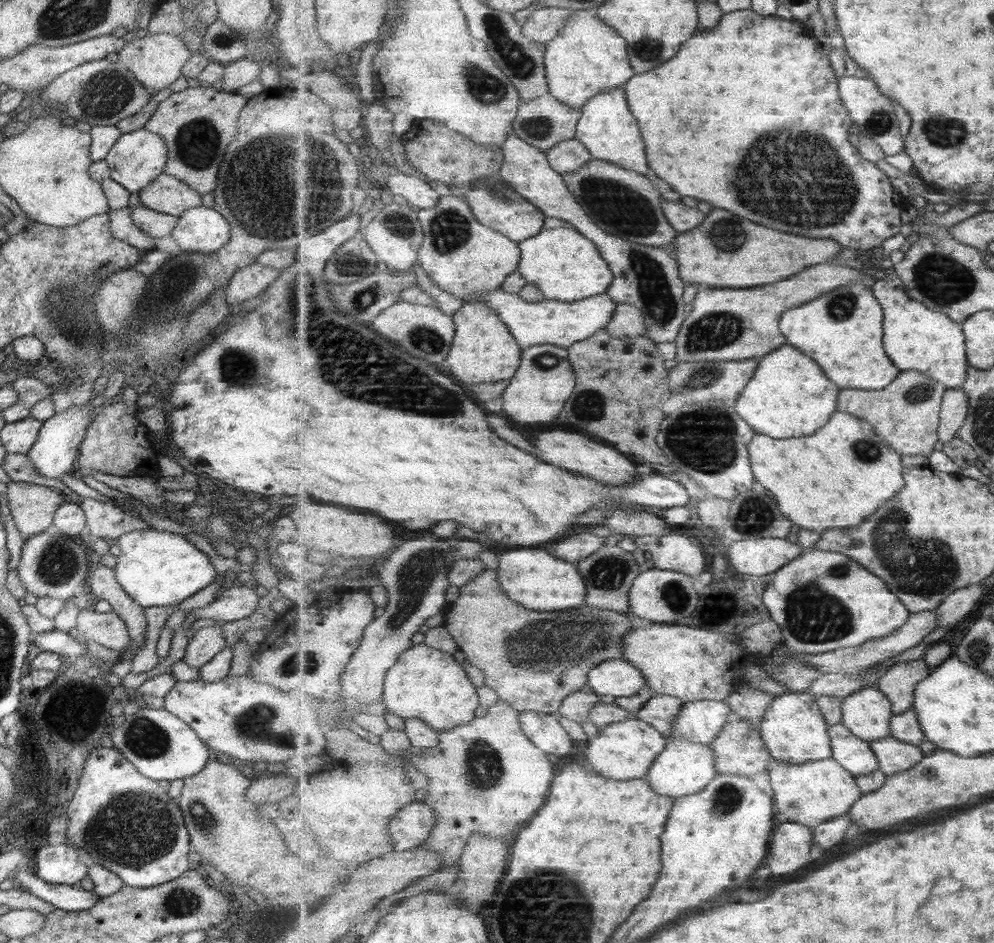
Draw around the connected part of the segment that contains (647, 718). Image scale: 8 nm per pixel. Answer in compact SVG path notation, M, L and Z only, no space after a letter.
M654 694L635 714L636 718L654 726L663 736L672 738L674 720L686 703L670 694Z

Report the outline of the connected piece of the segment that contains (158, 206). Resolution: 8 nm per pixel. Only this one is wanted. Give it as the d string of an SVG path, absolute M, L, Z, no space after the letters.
M165 173L155 177L138 192L140 204L160 214L179 217L185 210L201 205L200 194L178 178Z

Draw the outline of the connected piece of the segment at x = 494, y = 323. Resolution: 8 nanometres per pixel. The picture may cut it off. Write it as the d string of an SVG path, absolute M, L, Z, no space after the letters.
M467 303L452 317L456 324L455 346L451 347L446 364L455 376L469 384L496 383L510 380L522 364L522 346L519 346L510 328L499 318L498 312L485 303Z

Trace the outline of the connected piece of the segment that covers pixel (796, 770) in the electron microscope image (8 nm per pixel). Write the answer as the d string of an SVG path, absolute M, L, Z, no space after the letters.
M833 757L803 764L791 764L775 758L768 771L777 811L783 813L789 822L798 822L813 829L831 818L848 814L863 795L857 777Z

